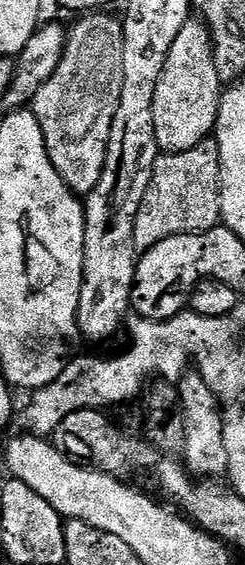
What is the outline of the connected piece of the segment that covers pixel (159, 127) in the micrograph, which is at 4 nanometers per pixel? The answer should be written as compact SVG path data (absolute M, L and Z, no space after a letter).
M189 18L182 30L178 30L178 38L174 38L170 54L166 54L166 66L162 66L162 74L154 90L152 109L157 149L161 153L185 152L209 139L216 130L221 95L222 81L214 66L208 26L199 18Z

